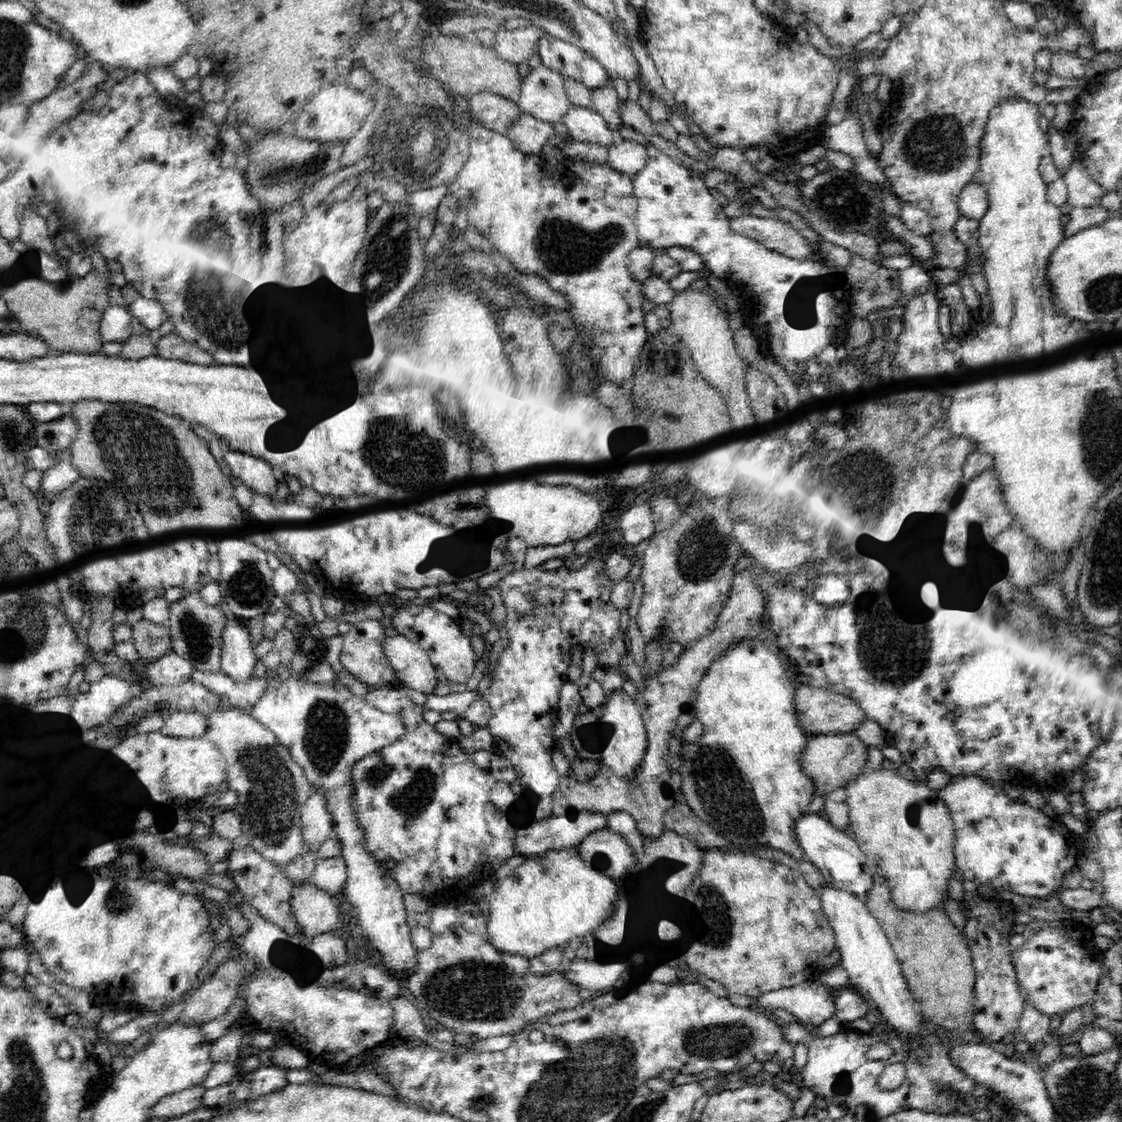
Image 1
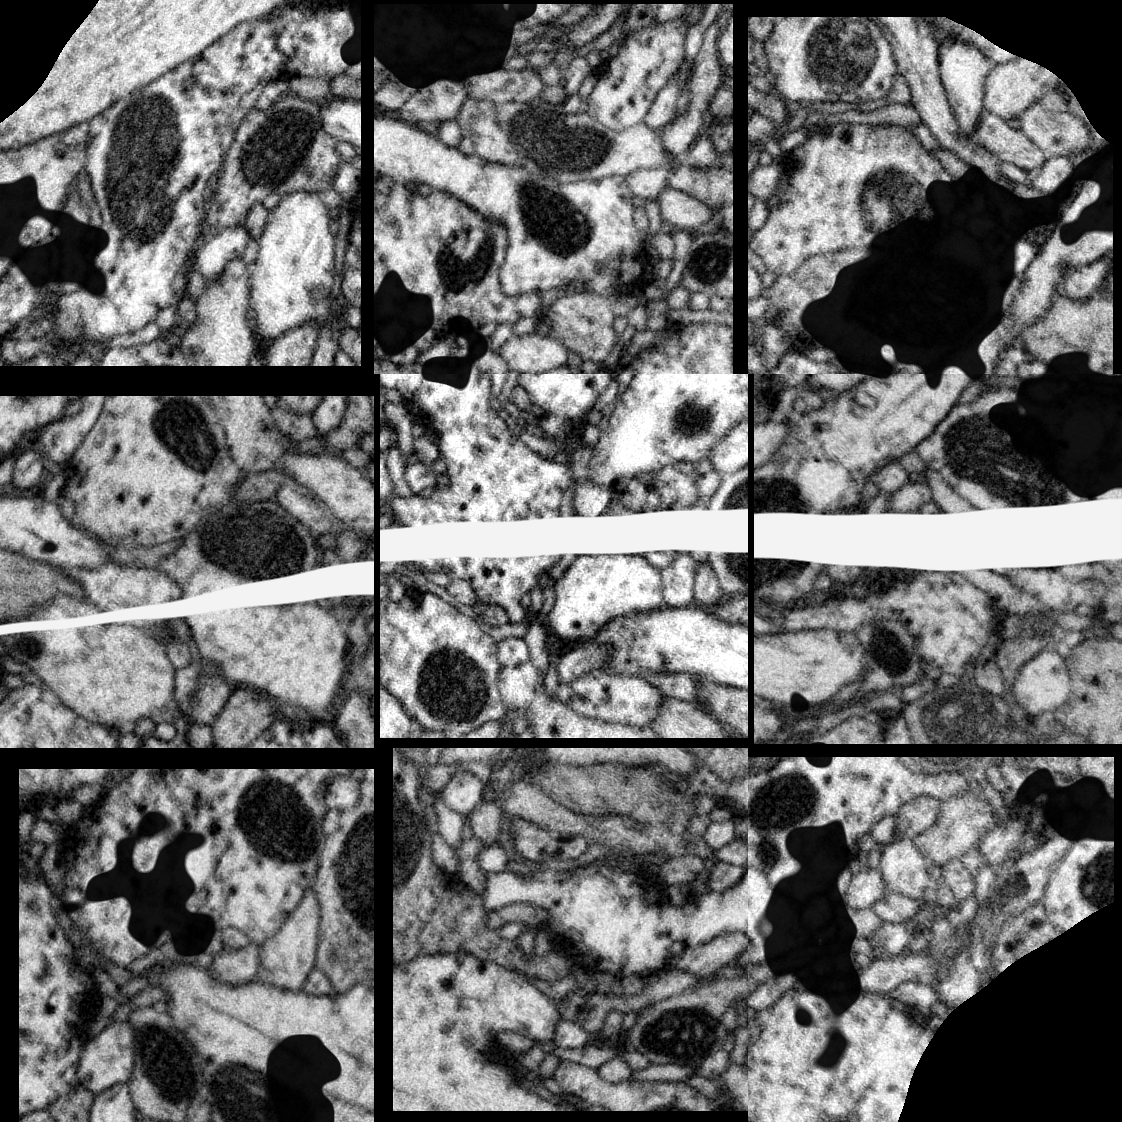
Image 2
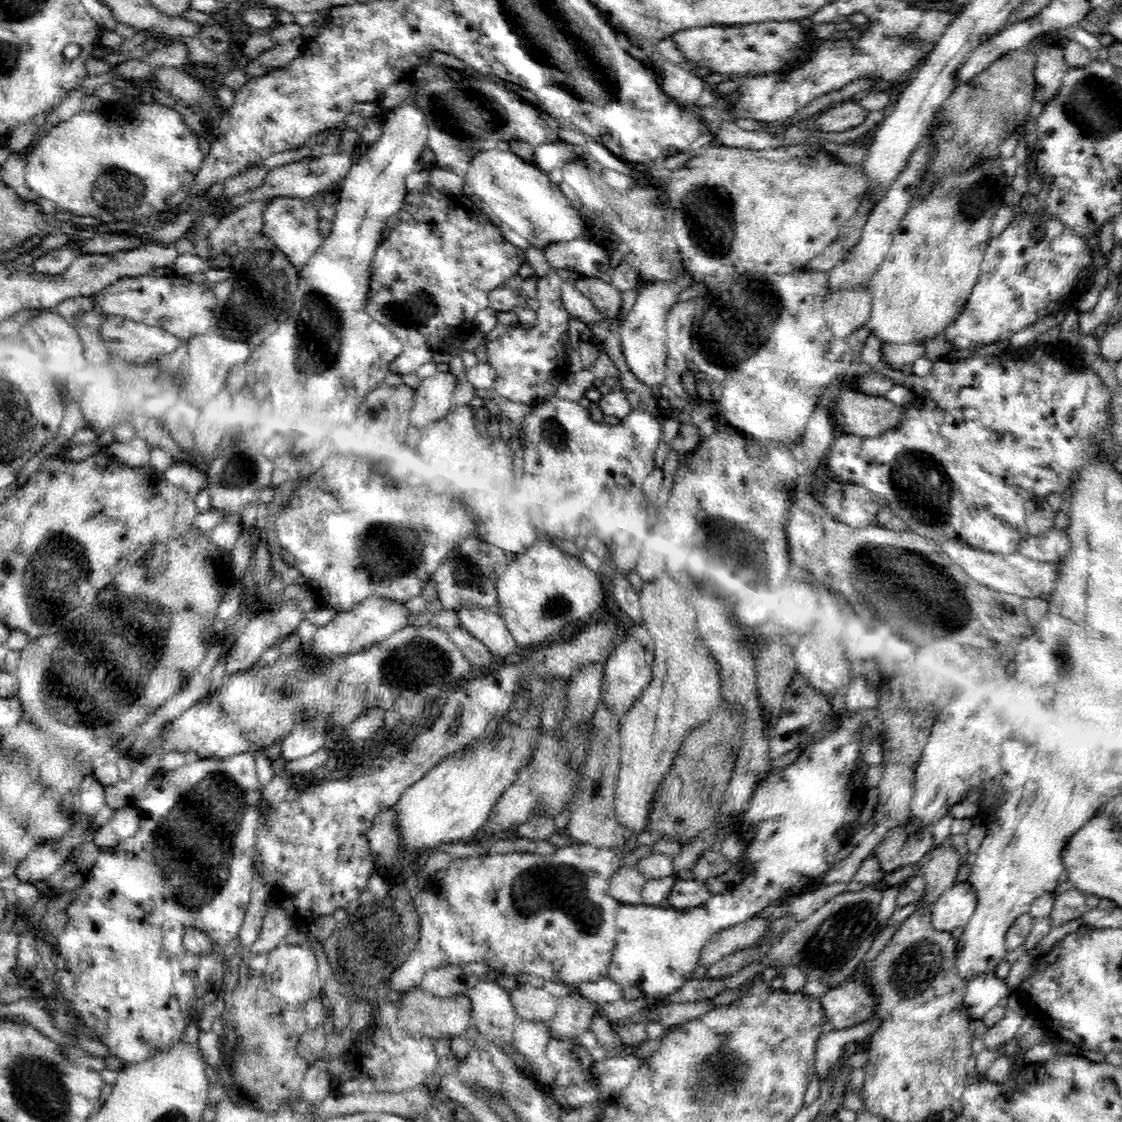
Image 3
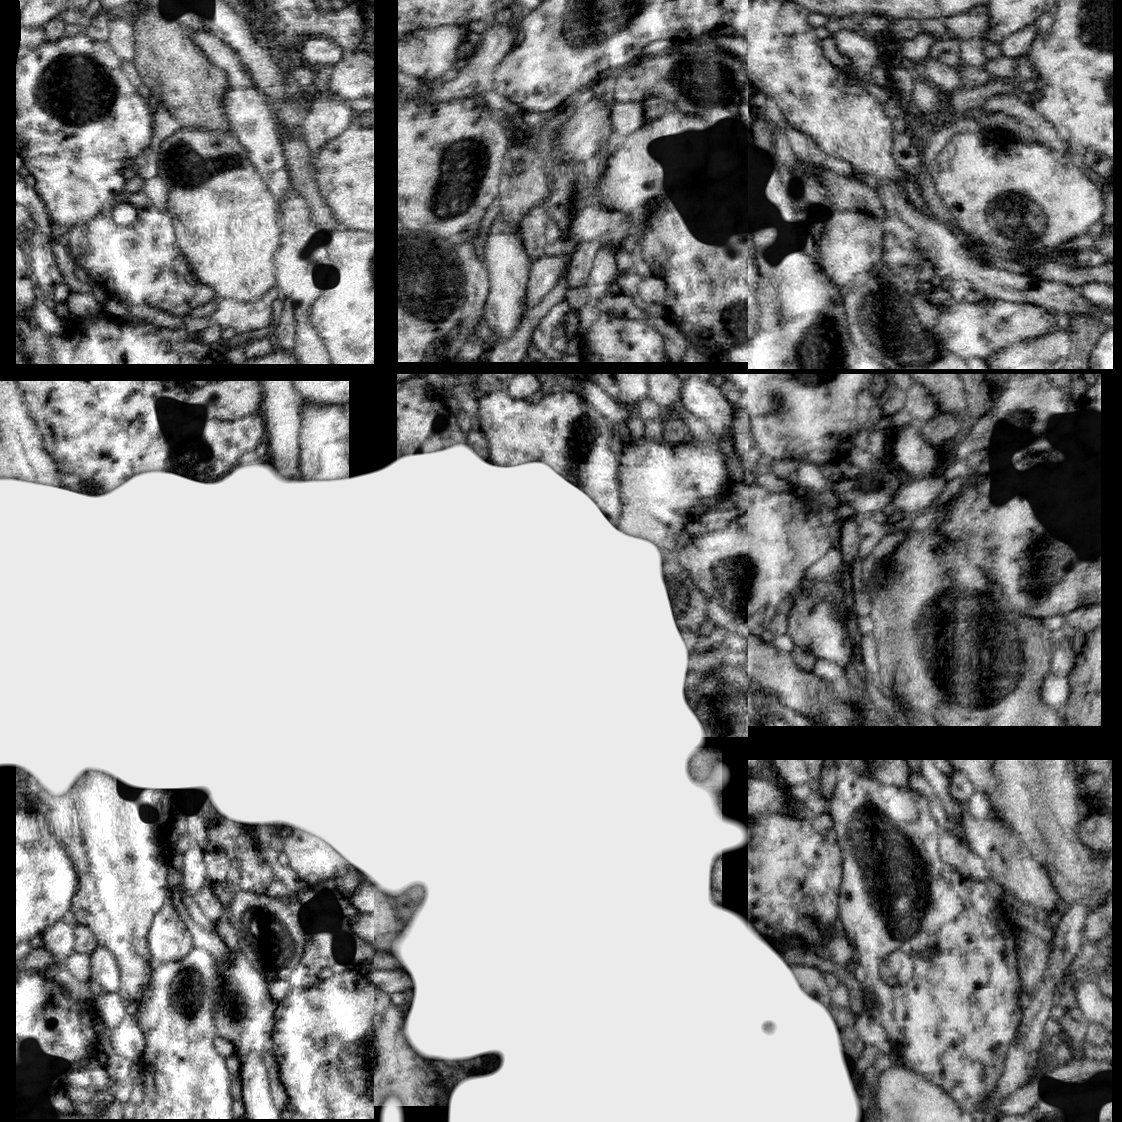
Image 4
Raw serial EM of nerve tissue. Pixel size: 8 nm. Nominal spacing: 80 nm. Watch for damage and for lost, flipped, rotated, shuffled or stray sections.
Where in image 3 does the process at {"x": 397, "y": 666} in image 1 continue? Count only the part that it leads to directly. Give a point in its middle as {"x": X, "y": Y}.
{"x": 430, "y": 401}

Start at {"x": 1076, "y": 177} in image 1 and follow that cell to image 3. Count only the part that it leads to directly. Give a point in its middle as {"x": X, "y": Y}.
{"x": 1068, "y": 906}

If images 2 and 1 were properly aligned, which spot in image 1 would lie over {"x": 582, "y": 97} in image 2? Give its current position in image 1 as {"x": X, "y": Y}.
{"x": 213, "y": 798}

